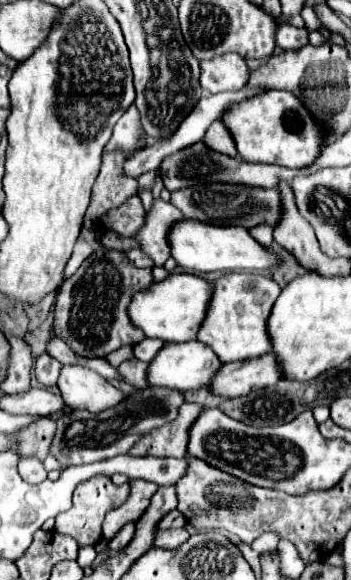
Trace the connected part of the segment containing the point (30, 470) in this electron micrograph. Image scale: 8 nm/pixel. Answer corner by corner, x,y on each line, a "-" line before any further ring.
20,457
18,473
26,483
42,483
46,479
44,463
36,457

